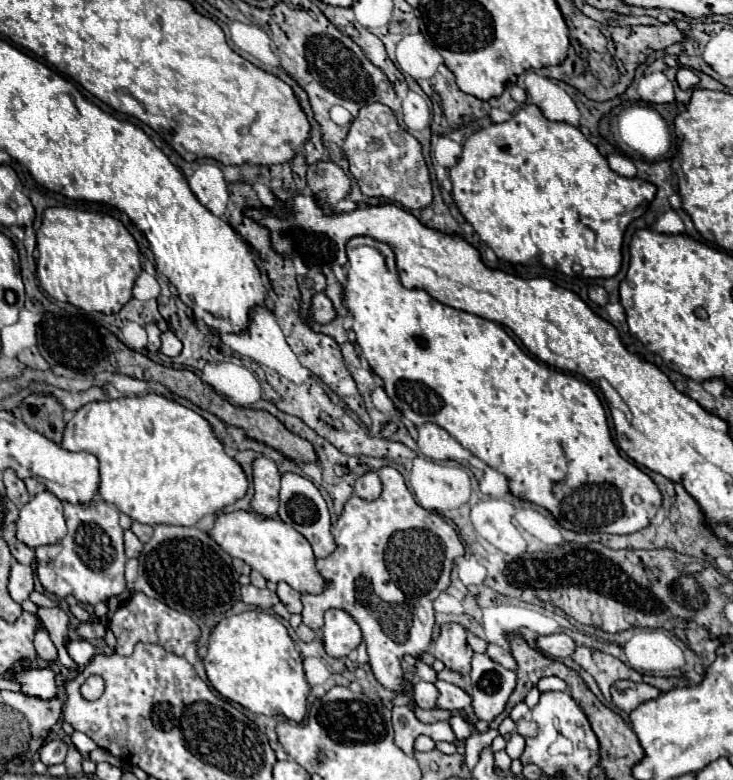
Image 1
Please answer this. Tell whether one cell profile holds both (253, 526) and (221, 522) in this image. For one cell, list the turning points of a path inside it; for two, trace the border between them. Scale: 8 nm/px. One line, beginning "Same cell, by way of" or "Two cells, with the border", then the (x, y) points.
Same cell, by way of (237, 523)

